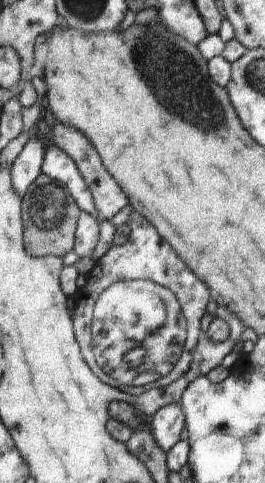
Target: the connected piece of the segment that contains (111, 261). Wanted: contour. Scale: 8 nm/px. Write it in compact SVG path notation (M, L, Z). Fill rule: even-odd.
M133 211L128 222L131 233L127 243L121 245L111 245L109 250L100 258L96 259L93 269L86 275L86 284L79 288L75 294L75 309L73 311L73 318L77 318L77 338L81 338L81 346L85 346L85 362L89 362L89 366L93 366L93 370L97 370L97 374L101 374L101 378L105 378L105 382L109 382L109 386L116 387L119 390L125 390L131 394L139 394L143 391L149 390L151 387L165 388L171 385L173 381L179 377L183 377L188 372L195 356L195 344L200 340L201 334L201 318L205 314L207 302L209 302L209 289L205 286L205 282L201 278L195 278L193 270L189 270L179 256L175 254L173 246L169 246L167 242L161 240L161 236L155 232L155 228L137 212ZM135 279L145 279L156 282L165 288L171 290L176 296L178 303L181 305L184 317L186 318L186 341L184 347L173 370L144 387L125 386L111 378L96 362L93 352L93 341L91 325L93 320L94 304L99 295L111 284L119 281L132 281Z

